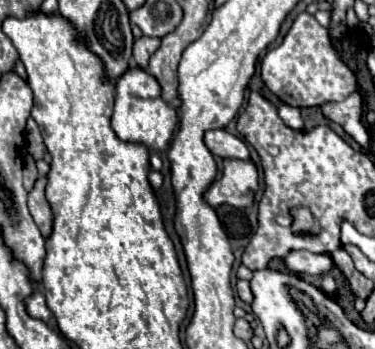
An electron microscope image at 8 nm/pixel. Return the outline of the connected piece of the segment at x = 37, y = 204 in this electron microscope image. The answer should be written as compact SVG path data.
M39 177L35 183L35 189L29 193L29 211L41 235L47 239L53 229L53 213L49 209L49 203L45 201L45 185L47 185L47 179Z

